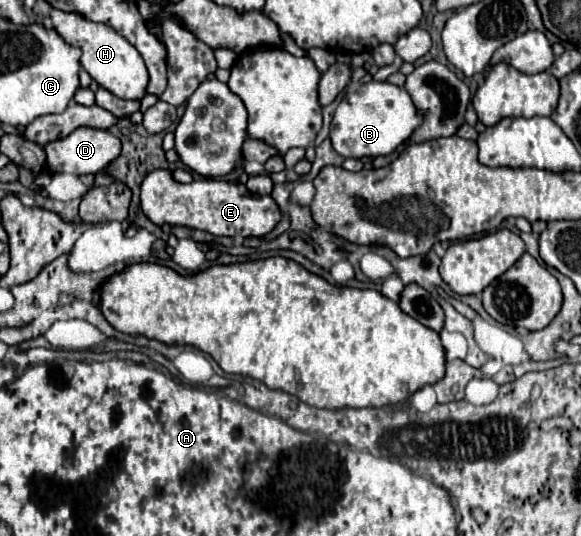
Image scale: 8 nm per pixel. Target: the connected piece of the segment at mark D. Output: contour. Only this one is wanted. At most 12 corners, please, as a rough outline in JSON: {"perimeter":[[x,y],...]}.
{"perimeter":[[76,128],[44,146],[46,172],[98,174],[122,152],[108,130]]}

